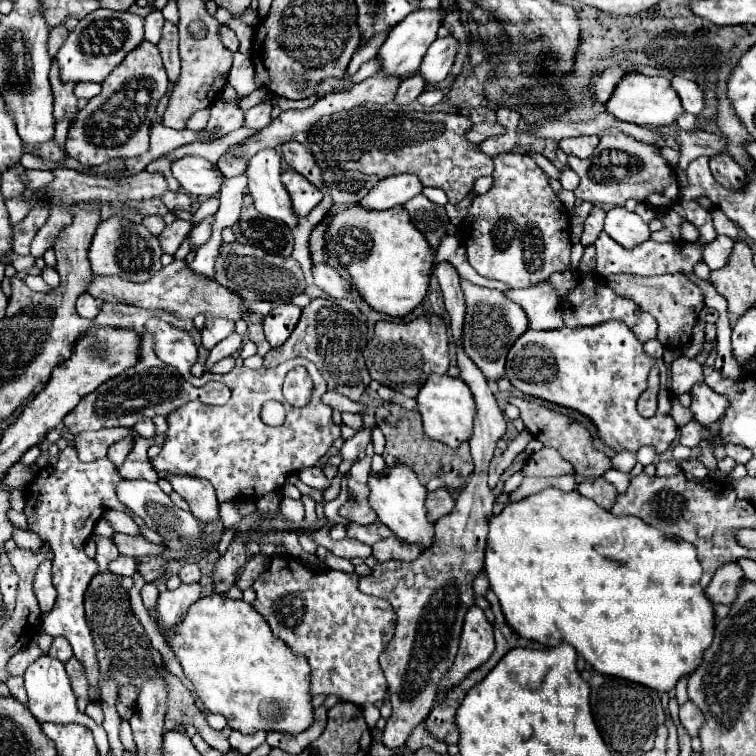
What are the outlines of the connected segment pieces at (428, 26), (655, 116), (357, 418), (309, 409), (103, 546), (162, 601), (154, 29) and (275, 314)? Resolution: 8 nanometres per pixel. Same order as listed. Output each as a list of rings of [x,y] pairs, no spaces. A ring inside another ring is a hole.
[[[438,8],[438,10],[418,10],[418,12],[412,12],[404,18],[404,22],[396,24],[386,42],[380,46],[376,58],[380,62],[380,72],[388,74],[388,76],[396,76],[396,78],[404,78],[412,72],[418,70],[420,66],[420,58],[426,54],[428,46],[436,40],[436,32],[440,28],[440,22],[442,22],[442,14],[446,10],[444,8]]]
[[[624,74],[616,84],[610,100],[606,102],[608,112],[612,112],[618,120],[640,124],[640,126],[670,126],[676,122],[678,114],[682,114],[682,104],[676,92],[666,78],[652,78],[644,74]]]
[[[344,412],[344,414],[342,414],[342,422],[344,422],[346,426],[354,428],[356,432],[364,428],[364,418],[362,418],[360,414],[350,414],[350,412]]]
[[[294,358],[284,364],[278,364],[276,368],[260,368],[260,370],[250,370],[246,366],[234,366],[228,374],[216,376],[216,374],[204,374],[202,378],[196,378],[196,382],[208,382],[208,380],[220,380],[232,390],[232,398],[224,406],[212,406],[212,404],[202,404],[202,402],[188,402],[188,406],[180,406],[176,414],[170,414],[168,420],[168,440],[162,446],[162,452],[152,460],[152,466],[158,474],[170,474],[170,476],[196,476],[196,478],[206,478],[214,490],[220,502],[224,500],[238,500],[238,498],[260,498],[268,492],[276,492],[284,486],[286,476],[292,472],[298,472],[304,466],[316,466],[326,452],[330,450],[332,442],[340,436],[340,428],[332,420],[332,408],[322,402],[322,394],[326,392],[326,382],[322,374],[316,370],[312,362],[306,358]],[[304,366],[314,382],[314,392],[312,400],[306,408],[294,408],[290,406],[284,396],[282,396],[282,382],[288,370]],[[276,400],[282,402],[286,408],[286,420],[282,426],[266,426],[260,418],[260,410],[264,402]]]
[[[94,536],[98,552],[96,552],[96,562],[98,562],[98,570],[106,570],[108,562],[114,560],[118,556],[116,544],[112,542],[112,538],[104,538],[104,536]]]
[[[180,584],[176,590],[166,590],[158,598],[158,622],[162,628],[172,628],[186,614],[188,606],[200,598],[202,584]]]
[[[152,8],[150,14],[146,14],[144,18],[144,30],[146,30],[146,40],[150,40],[152,44],[158,44],[160,40],[160,32],[162,32],[162,24],[164,24],[164,16],[160,10]]]
[[[280,304],[270,310],[270,314],[264,318],[264,334],[270,346],[280,346],[286,342],[299,321],[300,312],[302,310],[296,304]]]

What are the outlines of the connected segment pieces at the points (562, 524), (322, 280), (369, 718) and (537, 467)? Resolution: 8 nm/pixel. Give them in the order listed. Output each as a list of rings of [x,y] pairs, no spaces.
[[[546,488],[538,494],[522,498],[518,502],[508,502],[500,514],[492,514],[488,518],[488,528],[490,528],[490,532],[488,532],[488,542],[486,542],[484,572],[490,582],[490,590],[500,600],[506,622],[522,638],[536,640],[544,646],[556,646],[560,640],[564,640],[564,642],[572,644],[576,648],[576,652],[586,662],[590,662],[594,666],[594,670],[598,670],[600,674],[620,676],[620,678],[626,678],[626,680],[632,680],[638,684],[646,684],[648,688],[652,688],[656,692],[672,690],[680,676],[688,676],[696,668],[700,654],[710,646],[712,630],[714,630],[714,610],[712,610],[712,602],[704,596],[704,590],[700,588],[702,566],[700,566],[696,550],[690,542],[672,540],[666,534],[660,534],[660,530],[644,524],[636,516],[614,516],[612,512],[604,510],[596,502],[584,498],[578,490],[560,492],[556,488]]]
[[[318,264],[314,266],[314,284],[324,290],[330,298],[348,298],[350,296],[350,290],[346,286],[346,280],[328,264]]]
[[[373,704],[363,706],[365,721],[370,729],[375,728],[377,721],[381,717],[380,710]]]
[[[542,448],[542,450],[538,450],[536,454],[532,454],[528,458],[528,462],[522,468],[522,472],[526,476],[548,478],[548,476],[560,476],[560,474],[572,472],[572,464],[570,462],[564,462],[564,458],[560,458],[558,450]]]

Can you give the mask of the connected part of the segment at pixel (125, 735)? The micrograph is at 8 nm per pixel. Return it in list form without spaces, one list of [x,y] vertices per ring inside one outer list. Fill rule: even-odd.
[[[126,720],[122,722],[122,730],[120,730],[120,740],[122,740],[122,744],[124,744],[126,752],[132,752],[132,750],[136,748],[136,742],[134,742],[132,730],[130,730],[130,726],[128,726],[128,722],[126,722]]]

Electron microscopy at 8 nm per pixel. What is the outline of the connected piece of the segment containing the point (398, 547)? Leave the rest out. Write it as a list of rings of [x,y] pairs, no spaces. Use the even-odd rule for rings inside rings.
[[[396,538],[380,540],[372,546],[372,556],[378,562],[386,560],[416,560],[424,548],[420,544],[400,544]]]

